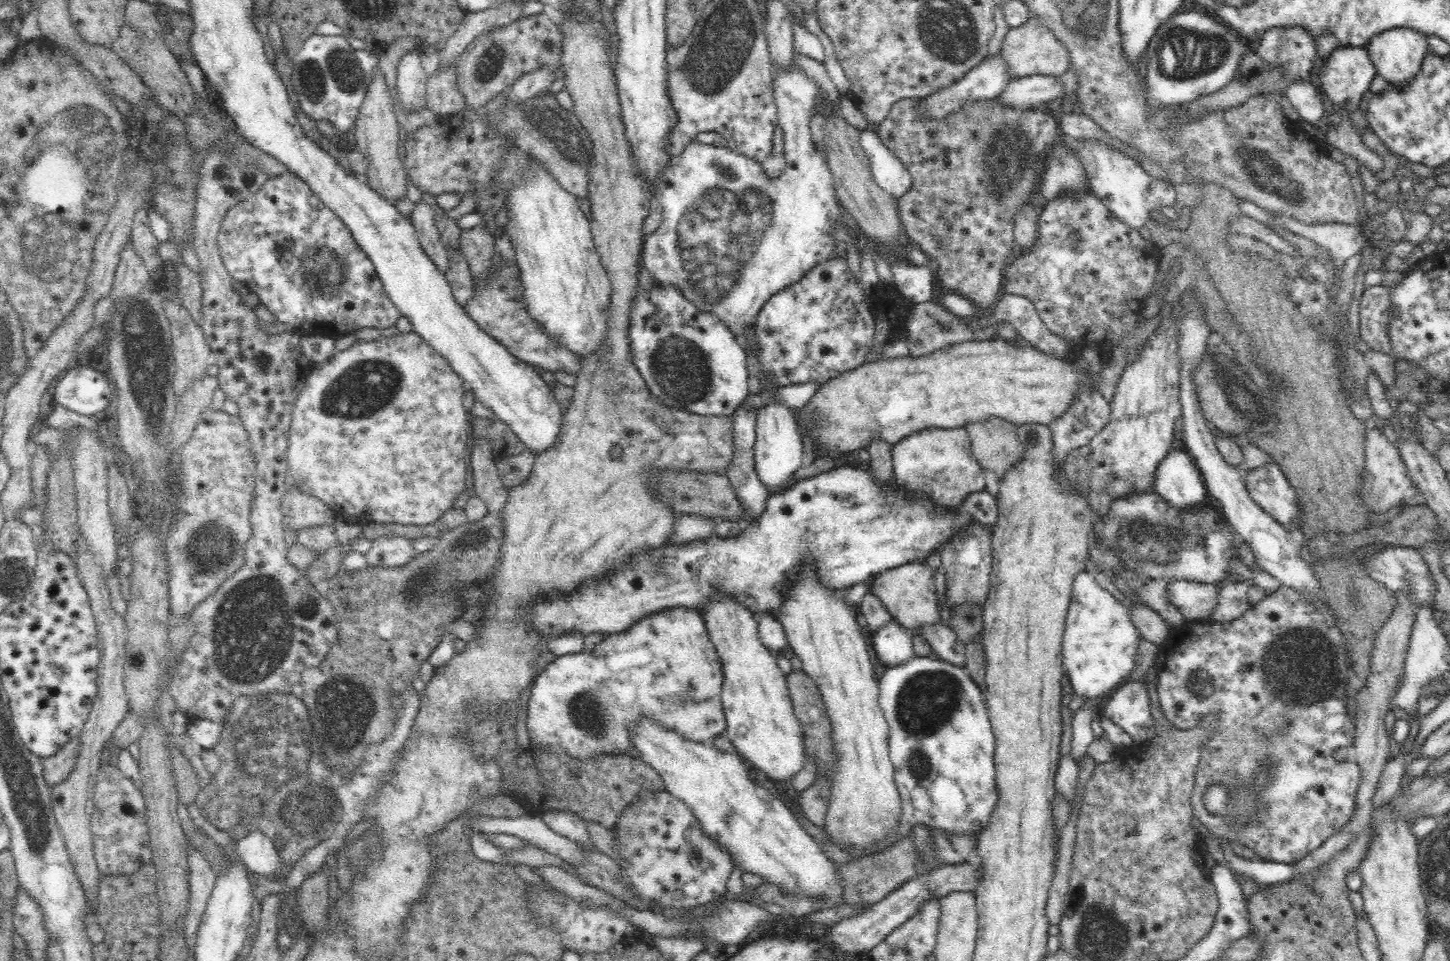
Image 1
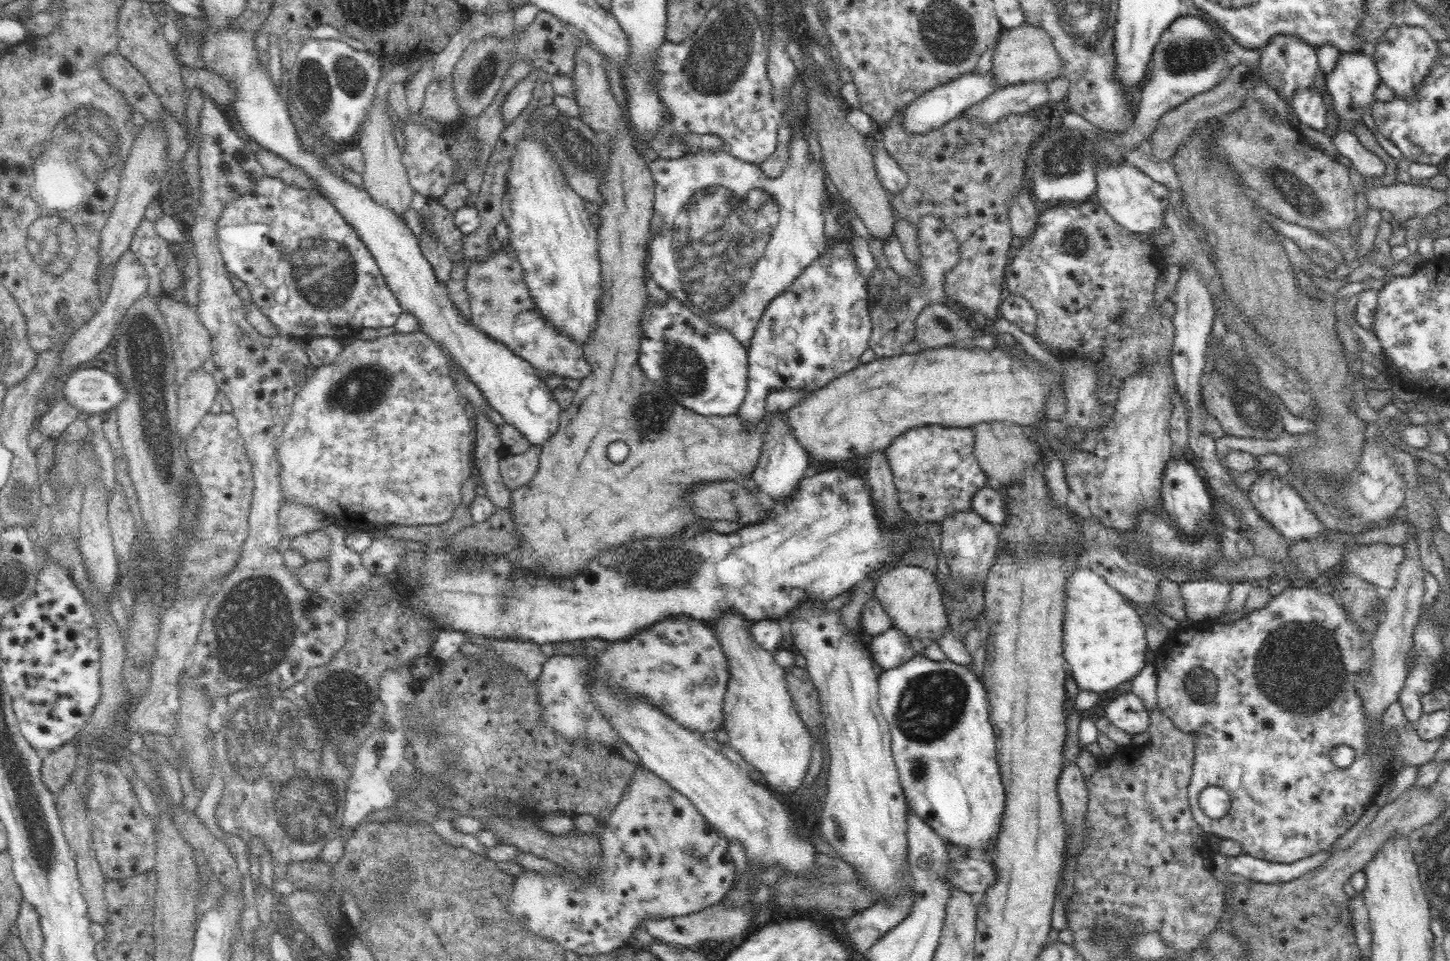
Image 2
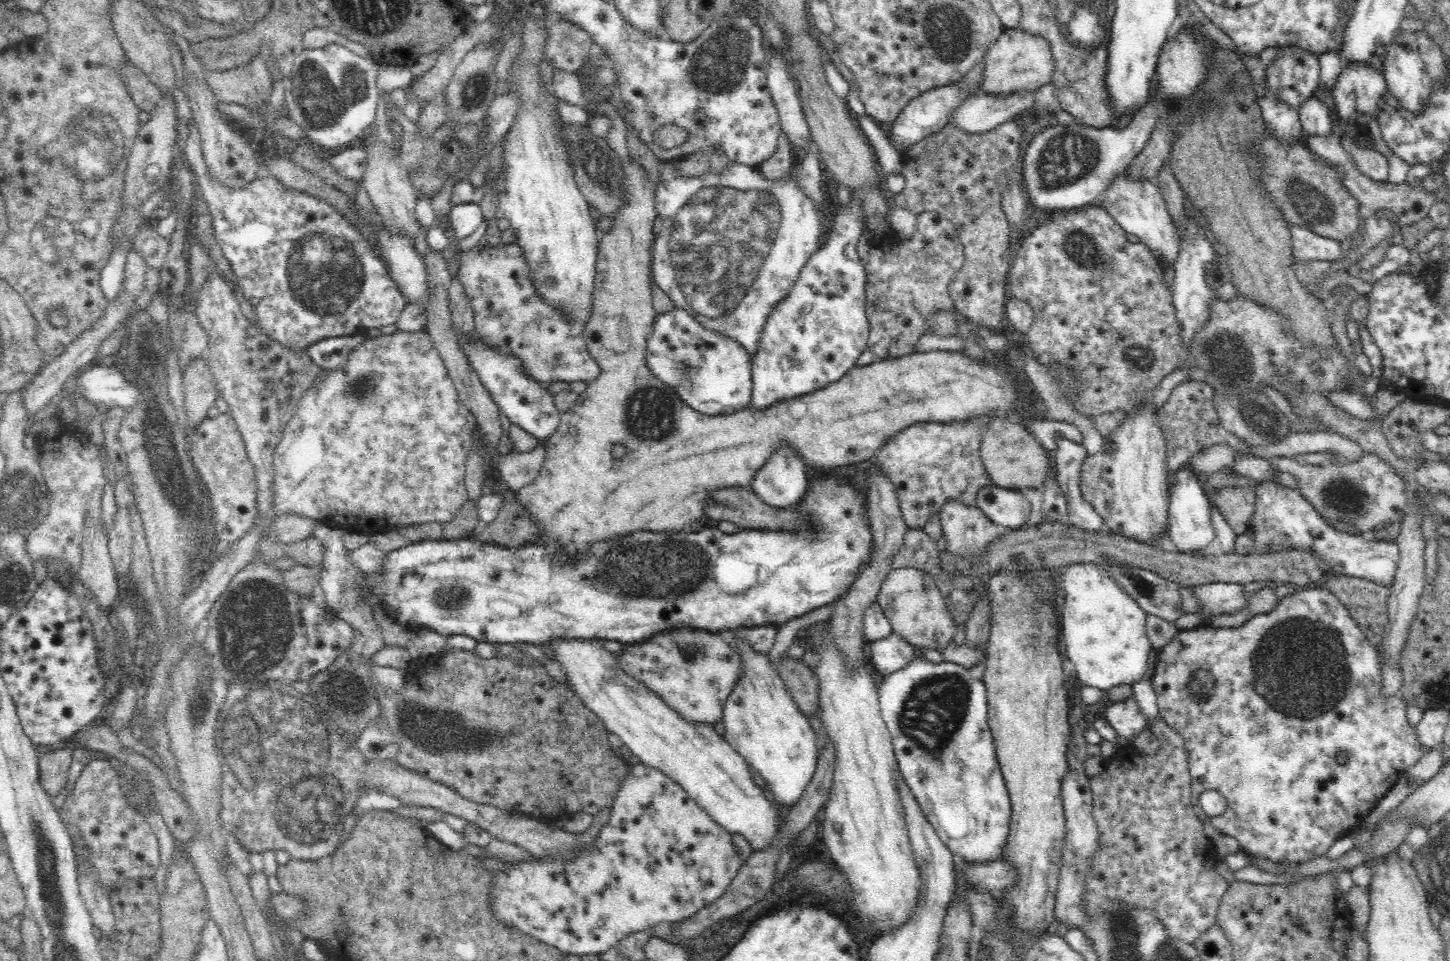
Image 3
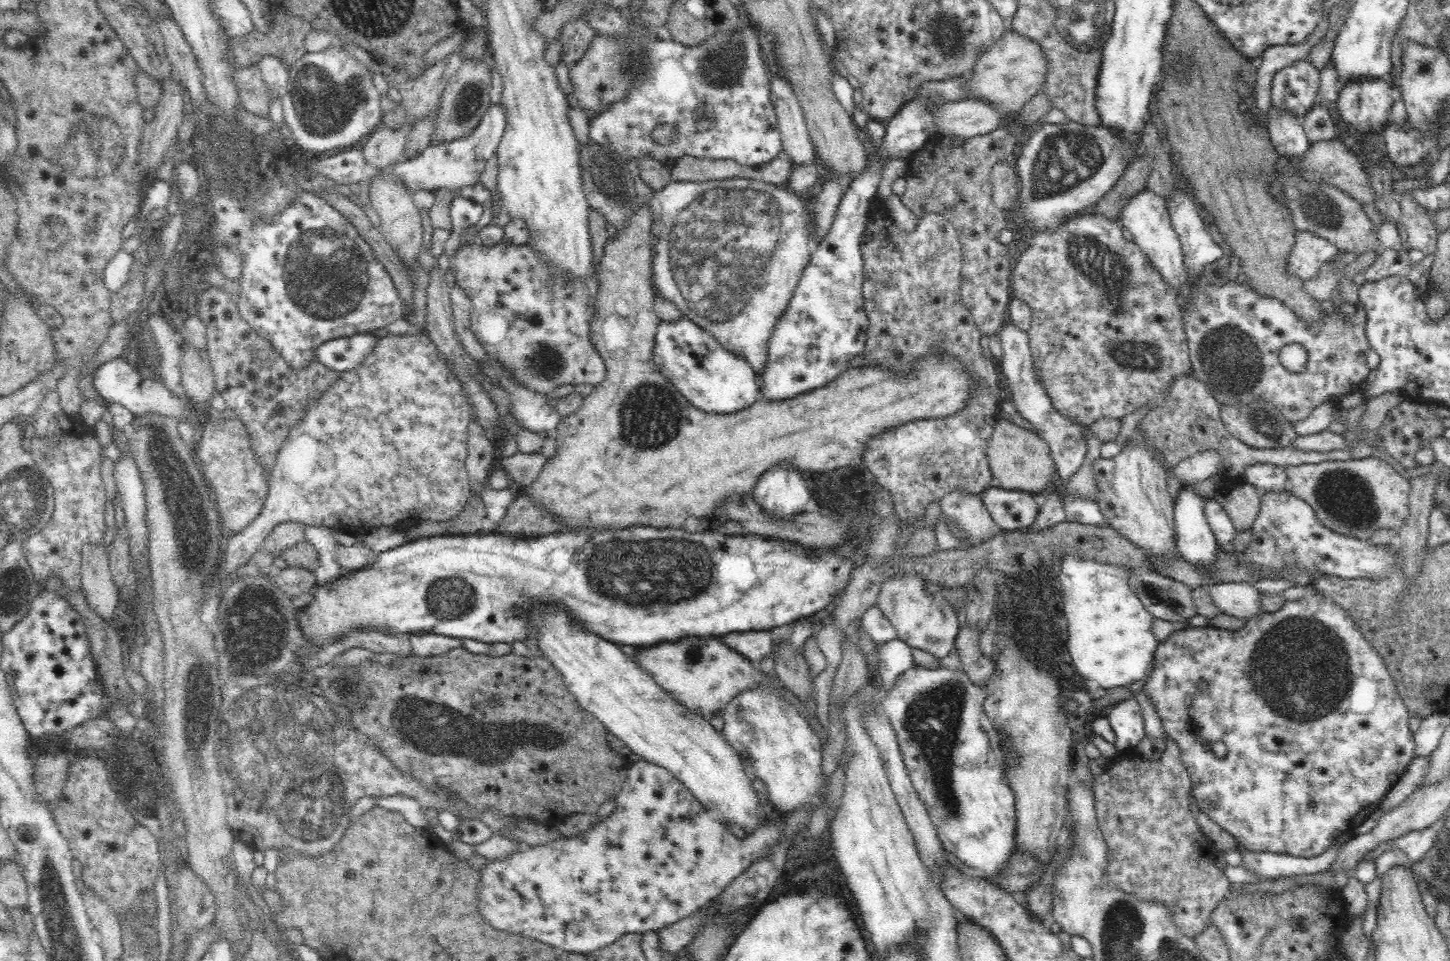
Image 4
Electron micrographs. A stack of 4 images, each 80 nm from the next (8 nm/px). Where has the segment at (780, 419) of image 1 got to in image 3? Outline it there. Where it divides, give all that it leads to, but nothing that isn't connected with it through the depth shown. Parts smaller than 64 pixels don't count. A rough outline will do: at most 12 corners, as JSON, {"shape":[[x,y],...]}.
{"shape":[[780,445],[750,486],[764,503],[798,506],[808,488],[806,463]]}

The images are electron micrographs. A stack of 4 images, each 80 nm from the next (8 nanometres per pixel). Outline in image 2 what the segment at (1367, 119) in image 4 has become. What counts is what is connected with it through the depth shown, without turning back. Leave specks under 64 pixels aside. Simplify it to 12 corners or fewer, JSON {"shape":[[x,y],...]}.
{"shape":[[1341,52],[1326,88],[1341,120],[1362,120],[1381,83],[1375,59]]}

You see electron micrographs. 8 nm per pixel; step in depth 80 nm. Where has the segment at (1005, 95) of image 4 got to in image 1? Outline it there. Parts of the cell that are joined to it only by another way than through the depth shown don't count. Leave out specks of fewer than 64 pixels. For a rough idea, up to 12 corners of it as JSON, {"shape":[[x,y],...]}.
{"shape":[[1032,15],[1001,42],[1010,80],[1059,77],[1071,57]]}

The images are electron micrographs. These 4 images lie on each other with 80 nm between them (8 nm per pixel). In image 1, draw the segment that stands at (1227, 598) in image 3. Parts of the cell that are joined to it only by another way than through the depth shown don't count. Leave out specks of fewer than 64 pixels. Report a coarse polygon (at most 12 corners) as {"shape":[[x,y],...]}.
{"shape":[[1169,580],[1171,603],[1186,622],[1207,621],[1219,583]]}

